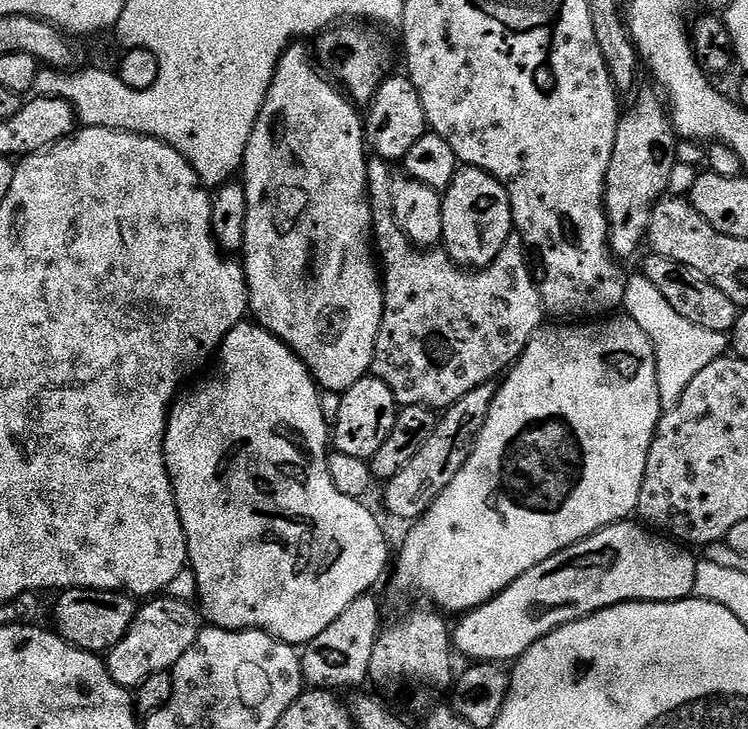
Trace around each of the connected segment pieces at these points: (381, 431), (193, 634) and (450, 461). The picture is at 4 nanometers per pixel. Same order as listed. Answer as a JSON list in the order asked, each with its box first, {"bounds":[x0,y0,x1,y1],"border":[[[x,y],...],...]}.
[{"bounds":[330,376,397,461],"border":[[[363,376],[341,395],[338,418],[330,432],[330,440],[335,451],[371,461],[372,456],[378,454],[378,449],[386,442],[386,438],[390,438],[397,411],[394,390],[390,390],[390,386],[386,386],[386,382],[382,382],[377,376]]]},{"bounds":[106,594,202,690],"border":[[[167,594],[141,603],[122,642],[109,648],[106,653],[110,678],[114,678],[118,686],[135,690],[146,678],[150,678],[150,674],[171,672],[178,658],[182,658],[182,654],[194,646],[202,627],[201,613],[192,607],[189,601],[174,600]]]},{"bounds":[384,383,497,522],"border":[[[495,383],[483,384],[466,398],[458,398],[451,406],[443,409],[442,415],[437,419],[434,434],[430,434],[426,446],[410,458],[409,464],[402,466],[394,478],[390,478],[384,485],[384,504],[388,512],[396,520],[415,522],[427,514],[430,506],[454,482],[454,474],[462,470],[468,460],[472,447],[476,445],[478,434],[486,422],[486,414],[490,414],[490,406],[496,397],[497,385]]]}]

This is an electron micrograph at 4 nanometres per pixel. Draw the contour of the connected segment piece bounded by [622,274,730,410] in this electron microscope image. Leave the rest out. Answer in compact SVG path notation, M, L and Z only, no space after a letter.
M643 274L629 275L627 281L628 285L622 305L623 311L634 322L638 322L638 326L642 326L642 330L646 330L656 351L661 409L673 408L678 406L686 386L690 386L690 382L694 382L694 378L698 378L698 374L702 370L706 370L706 366L710 366L710 362L719 360L721 356L725 355L730 344L729 337L725 333L706 330L702 326L682 318L682 314L678 314L678 310L674 310L674 306L670 306L670 302L662 296L662 290L658 290L658 286L654 286L654 282L647 276Z

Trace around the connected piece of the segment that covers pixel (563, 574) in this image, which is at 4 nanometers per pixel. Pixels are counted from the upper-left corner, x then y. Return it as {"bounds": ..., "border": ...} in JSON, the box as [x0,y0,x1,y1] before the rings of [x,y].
{"bounds":[454,519,697,662],"border":[[[631,519],[621,520],[618,524],[606,526],[600,532],[595,532],[593,536],[587,536],[585,540],[580,540],[577,544],[571,544],[566,550],[562,550],[558,554],[554,554],[550,558],[546,558],[546,562],[538,562],[538,566],[534,566],[534,570],[526,570],[526,574],[522,574],[522,578],[515,580],[513,584],[506,590],[498,593],[493,600],[488,600],[482,606],[473,608],[471,612],[463,613],[459,617],[460,625],[454,628],[454,648],[457,653],[460,652],[472,662],[515,662],[520,659],[522,653],[530,650],[530,646],[534,646],[534,642],[538,642],[546,634],[550,634],[555,628],[566,626],[575,620],[586,618],[590,614],[594,614],[603,608],[610,606],[618,606],[626,602],[634,602],[635,600],[653,600],[654,602],[666,602],[667,600],[687,600],[692,596],[694,590],[694,570],[696,569],[697,557],[692,557],[685,545],[671,539],[665,538],[663,535],[657,534],[655,531],[649,530],[643,523],[635,522],[632,524]]]}

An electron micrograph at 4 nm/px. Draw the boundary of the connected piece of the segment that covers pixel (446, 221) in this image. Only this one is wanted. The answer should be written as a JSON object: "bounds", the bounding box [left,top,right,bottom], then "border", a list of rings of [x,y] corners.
{"bounds":[442,166,514,270],"border":[[[464,166],[457,171],[442,199],[442,234],[448,254],[469,270],[492,264],[514,235],[512,207],[504,183],[481,168]]]}

